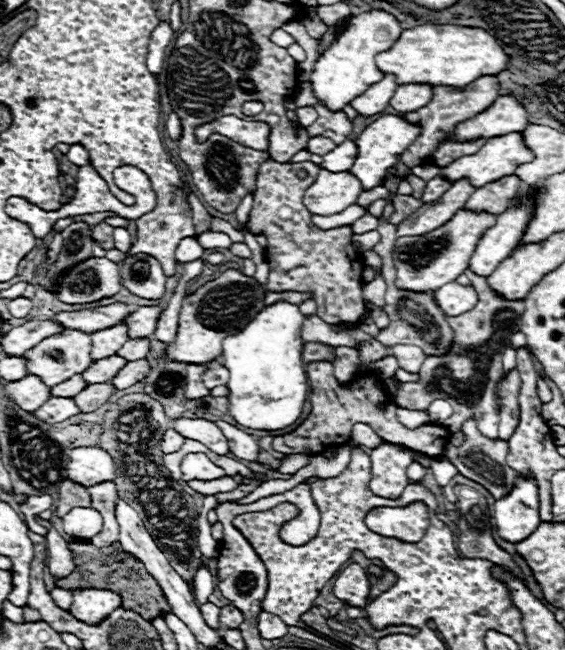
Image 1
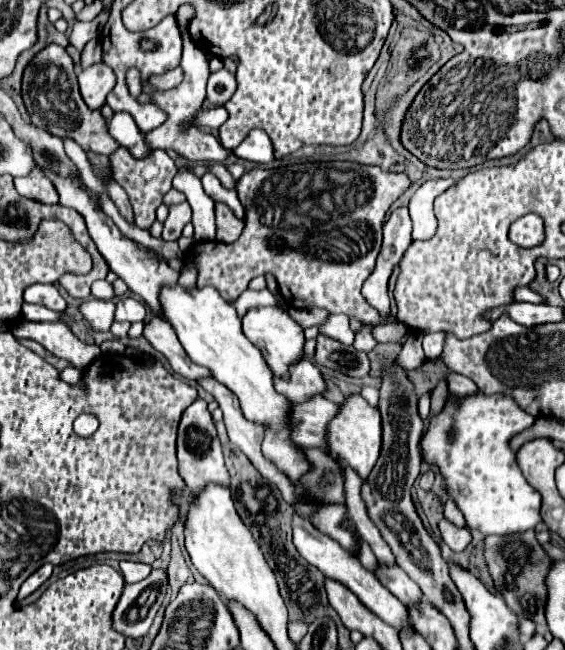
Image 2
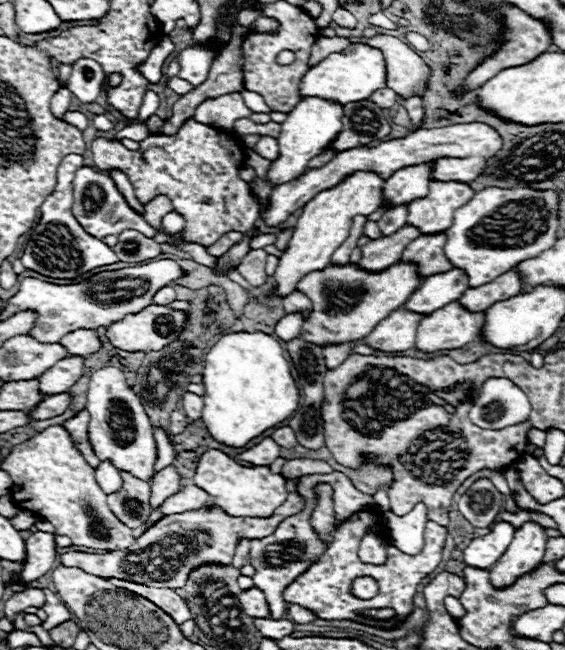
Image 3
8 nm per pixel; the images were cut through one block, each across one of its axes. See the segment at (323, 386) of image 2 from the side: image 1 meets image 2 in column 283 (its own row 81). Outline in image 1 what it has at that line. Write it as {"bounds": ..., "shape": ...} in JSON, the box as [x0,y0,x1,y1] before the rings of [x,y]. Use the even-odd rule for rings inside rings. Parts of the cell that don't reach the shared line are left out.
{"bounds":[350,74,398,118],"shape":[[[386,74],[380,82],[372,84],[362,96],[354,98],[354,102],[350,106],[364,118],[380,114],[388,106],[388,102],[390,102],[396,88],[398,88],[396,78],[392,74]]]}

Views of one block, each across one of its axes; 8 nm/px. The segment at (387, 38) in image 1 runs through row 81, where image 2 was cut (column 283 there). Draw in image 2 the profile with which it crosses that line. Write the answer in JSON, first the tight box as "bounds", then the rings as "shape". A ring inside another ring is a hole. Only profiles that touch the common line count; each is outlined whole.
{"bounds":[242,306,304,378],"shape":[[[278,306],[268,308],[254,308],[242,318],[242,330],[258,346],[266,362],[270,364],[272,372],[278,378],[290,378],[290,366],[298,364],[304,358],[304,330],[302,326],[290,318],[290,314]]]}

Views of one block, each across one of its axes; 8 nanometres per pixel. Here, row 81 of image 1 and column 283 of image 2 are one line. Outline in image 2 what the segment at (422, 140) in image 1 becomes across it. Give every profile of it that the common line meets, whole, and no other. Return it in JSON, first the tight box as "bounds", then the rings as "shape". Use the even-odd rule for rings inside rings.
{"bounds":[196,378,310,512],"shape":[[[200,378],[200,380],[196,380],[196,382],[198,382],[206,392],[210,392],[210,394],[214,396],[214,400],[220,404],[220,410],[224,412],[224,424],[226,424],[226,430],[228,430],[230,442],[234,442],[234,444],[236,444],[236,446],[248,456],[248,460],[254,464],[254,468],[256,468],[266,480],[270,480],[272,484],[276,484],[276,486],[280,488],[280,492],[282,492],[282,496],[284,496],[284,500],[286,500],[288,504],[300,508],[302,512],[310,512],[310,506],[306,506],[306,504],[298,504],[298,502],[296,502],[296,498],[294,498],[294,490],[292,490],[292,486],[290,486],[290,480],[288,480],[284,474],[280,474],[278,468],[262,456],[262,450],[260,450],[260,442],[262,442],[262,426],[252,426],[252,422],[246,422],[246,418],[242,416],[242,410],[240,410],[238,398],[236,398],[236,396],[234,396],[224,384],[216,382],[214,378]]]}

